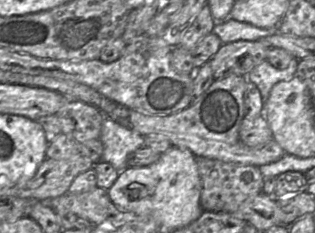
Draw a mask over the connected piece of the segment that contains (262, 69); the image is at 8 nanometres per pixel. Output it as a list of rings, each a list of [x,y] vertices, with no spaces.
[[[294,57],[287,68],[280,70],[267,60],[264,60],[247,74],[248,80],[258,87],[263,100],[263,106],[275,84],[281,81],[289,81],[296,76],[298,62],[299,59]]]

